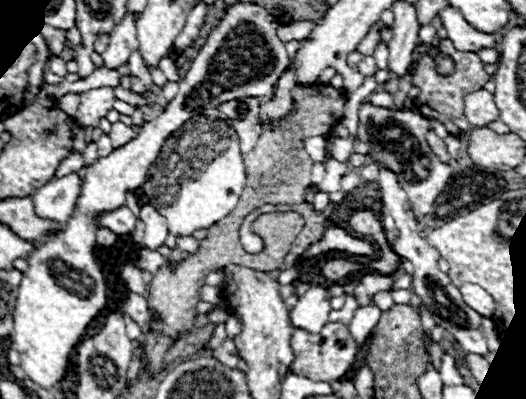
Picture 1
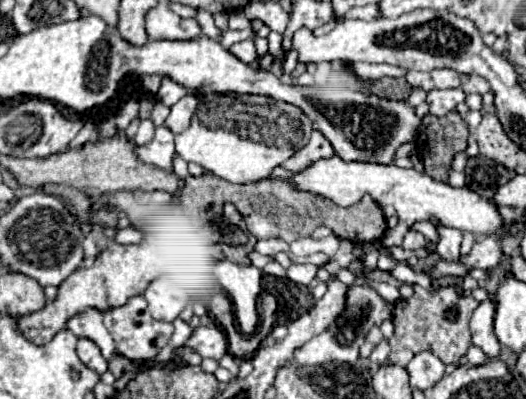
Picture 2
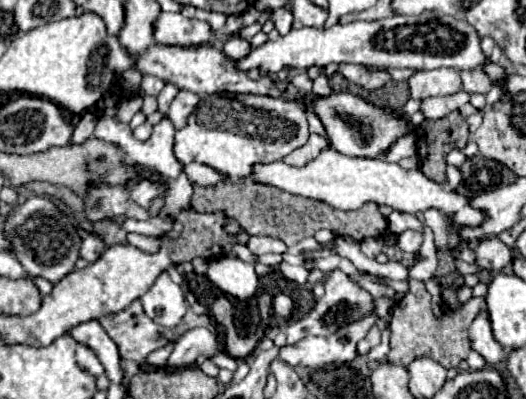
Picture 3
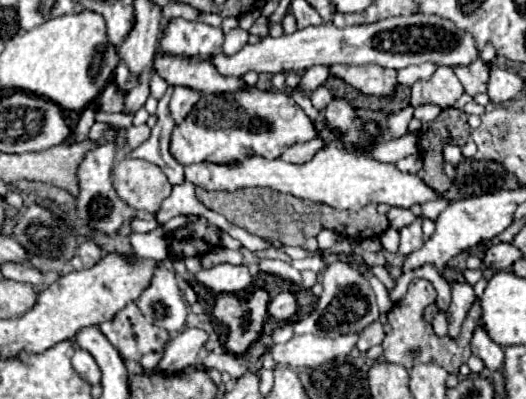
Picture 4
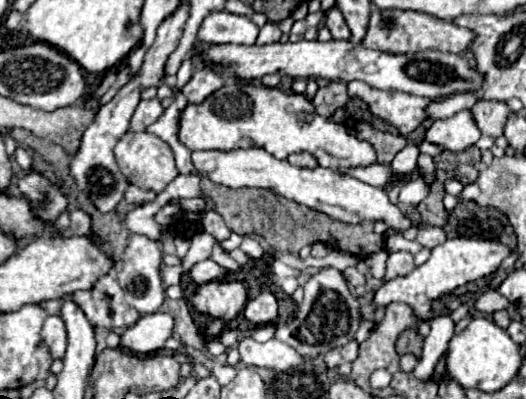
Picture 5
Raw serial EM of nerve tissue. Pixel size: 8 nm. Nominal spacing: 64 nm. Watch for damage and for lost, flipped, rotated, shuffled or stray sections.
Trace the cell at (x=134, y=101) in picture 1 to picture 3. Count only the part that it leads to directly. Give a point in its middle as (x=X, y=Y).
(x=306, y=14)

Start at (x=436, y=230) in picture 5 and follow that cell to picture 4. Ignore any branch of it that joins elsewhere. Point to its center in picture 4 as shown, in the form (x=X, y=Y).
(x=432, y=210)

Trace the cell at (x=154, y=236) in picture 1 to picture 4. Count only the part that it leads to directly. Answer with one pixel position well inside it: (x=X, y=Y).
(x=184, y=99)

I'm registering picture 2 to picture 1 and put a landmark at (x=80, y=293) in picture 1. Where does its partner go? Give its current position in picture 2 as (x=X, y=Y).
(x=87, y=81)

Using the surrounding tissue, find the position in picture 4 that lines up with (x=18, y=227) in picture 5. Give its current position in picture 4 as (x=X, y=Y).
(x=28, y=275)

